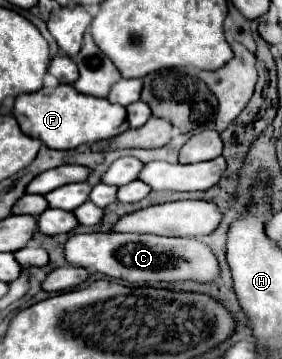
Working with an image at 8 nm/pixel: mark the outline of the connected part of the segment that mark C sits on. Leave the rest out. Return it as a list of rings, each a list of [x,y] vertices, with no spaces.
[[[92,232],[74,234],[64,244],[66,262],[82,266],[90,272],[102,272],[110,278],[132,284],[144,282],[174,282],[174,280],[214,280],[218,276],[218,260],[210,248],[196,238],[166,238],[154,234],[118,234]]]

